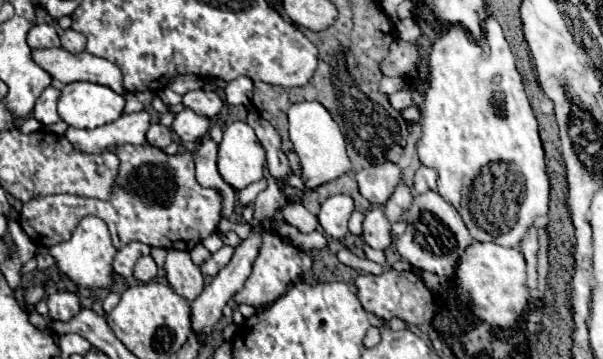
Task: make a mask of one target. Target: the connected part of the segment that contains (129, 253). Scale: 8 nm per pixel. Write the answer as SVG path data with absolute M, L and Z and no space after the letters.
M128 243L124 249L120 249L114 257L114 263L112 263L112 269L114 273L122 275L122 277L130 277L132 275L132 269L134 269L134 263L138 257L142 255L150 255L150 247L144 245L144 243Z

